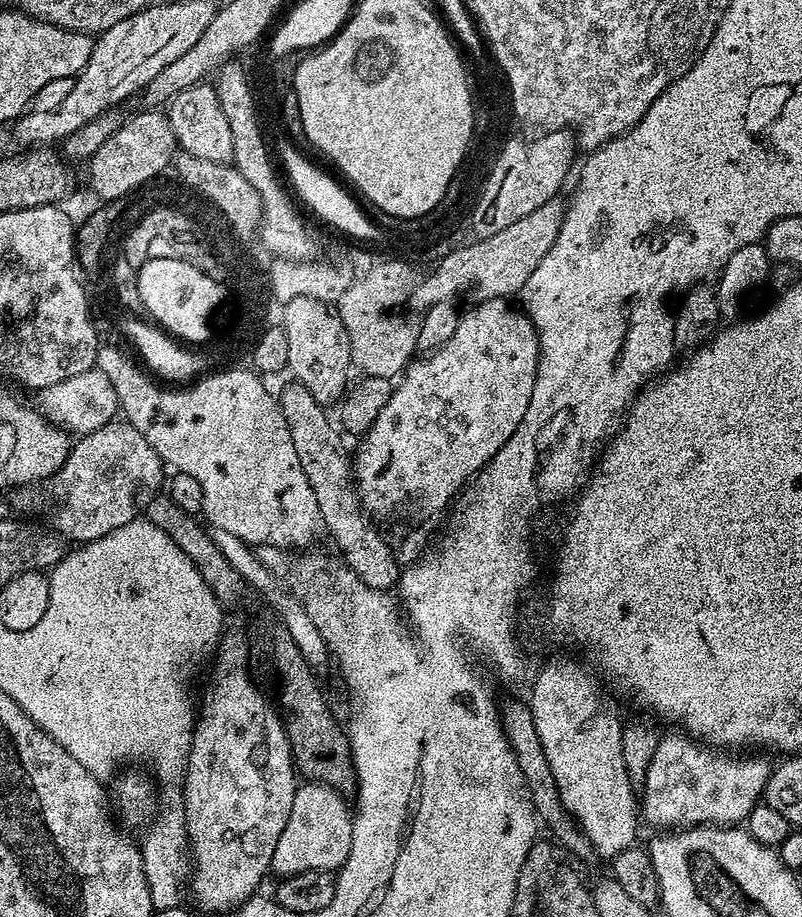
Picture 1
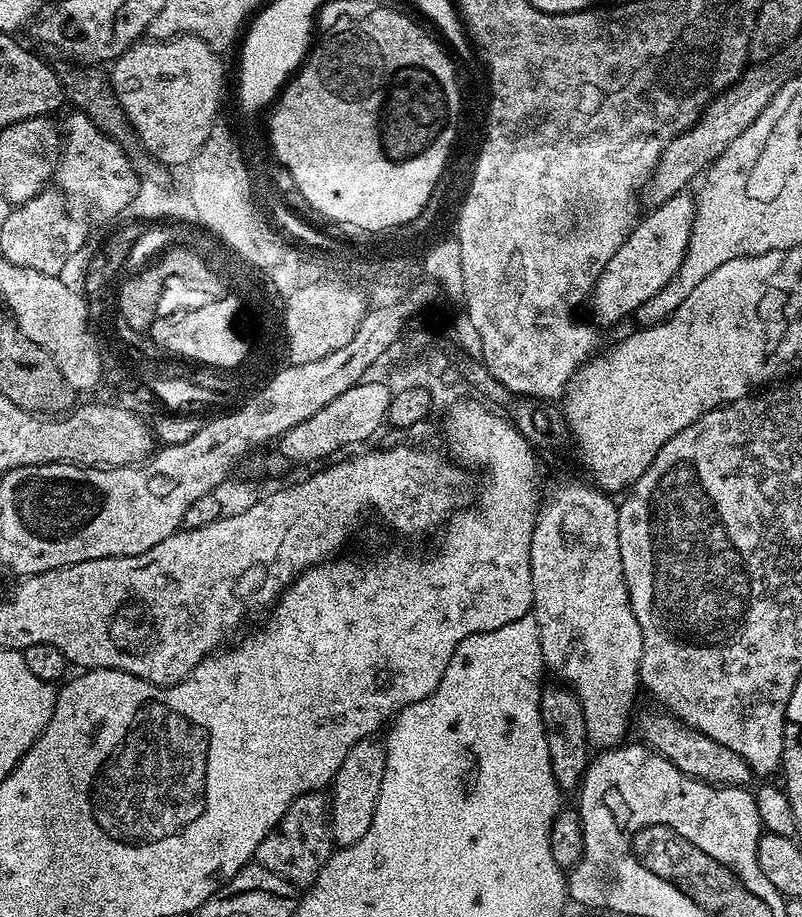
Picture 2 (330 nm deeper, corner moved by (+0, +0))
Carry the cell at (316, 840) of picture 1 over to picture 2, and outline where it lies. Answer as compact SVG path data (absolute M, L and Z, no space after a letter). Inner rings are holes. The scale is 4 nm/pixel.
M369 738L358 741L346 754L338 774L330 785L330 823L332 839L337 845L347 846L358 842L374 818L378 790L382 790L382 778L386 770L384 740Z

